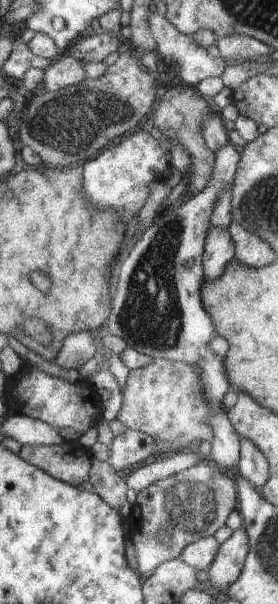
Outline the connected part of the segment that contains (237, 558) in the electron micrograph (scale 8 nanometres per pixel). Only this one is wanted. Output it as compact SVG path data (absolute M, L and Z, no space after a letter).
M240 527L230 538L219 544L218 552L207 570L211 582L207 584L216 588L232 584L242 572L249 548L247 530Z

